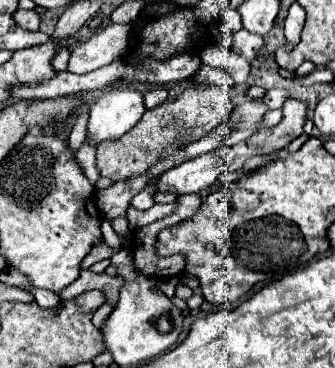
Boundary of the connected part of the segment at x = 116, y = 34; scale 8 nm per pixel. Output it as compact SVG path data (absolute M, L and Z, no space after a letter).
M109 24L107 28L99 28L89 40L79 42L73 48L68 71L84 74L123 58L131 46L131 30L129 24Z

